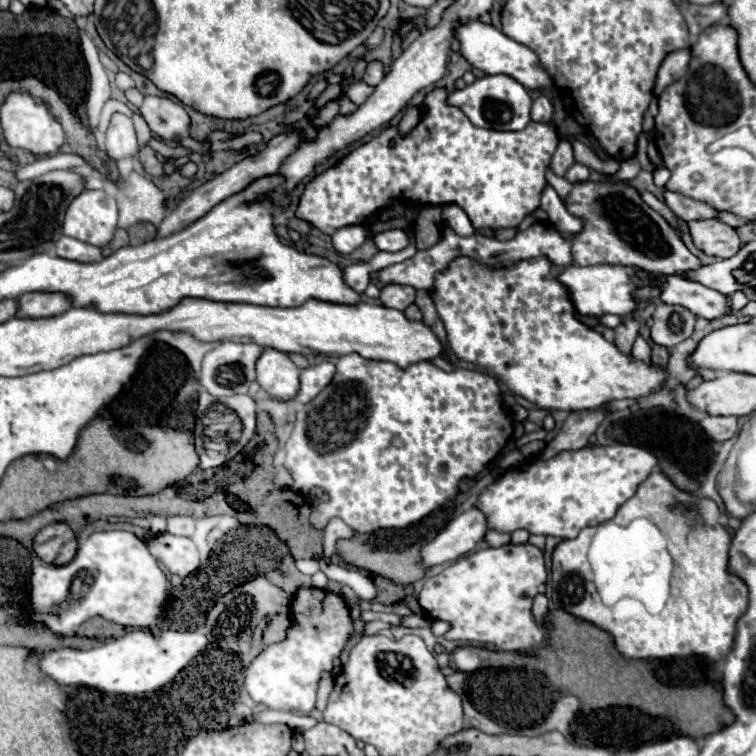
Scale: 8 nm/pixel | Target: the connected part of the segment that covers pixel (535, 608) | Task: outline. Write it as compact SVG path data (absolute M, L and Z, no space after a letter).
M536 595L534 605L532 605L532 613L534 613L534 619L538 623L542 623L544 615L548 613L548 599L546 599L546 595Z

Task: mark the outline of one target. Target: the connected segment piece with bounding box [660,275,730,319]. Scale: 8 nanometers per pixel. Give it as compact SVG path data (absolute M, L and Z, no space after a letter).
M668 275L664 279L660 301L682 305L690 309L694 315L704 319L718 319L730 313L726 297L722 297L718 291L712 291L700 283L694 283L676 275Z

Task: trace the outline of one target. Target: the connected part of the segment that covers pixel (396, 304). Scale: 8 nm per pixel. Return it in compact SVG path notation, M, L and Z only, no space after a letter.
M384 285L380 293L382 305L398 311L404 311L408 305L414 303L414 299L416 299L416 289L406 285Z

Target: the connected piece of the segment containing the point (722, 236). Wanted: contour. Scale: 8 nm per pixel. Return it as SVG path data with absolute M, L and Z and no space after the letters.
M716 219L692 221L688 225L690 225L694 245L706 255L732 257L740 249L740 239L736 231Z

